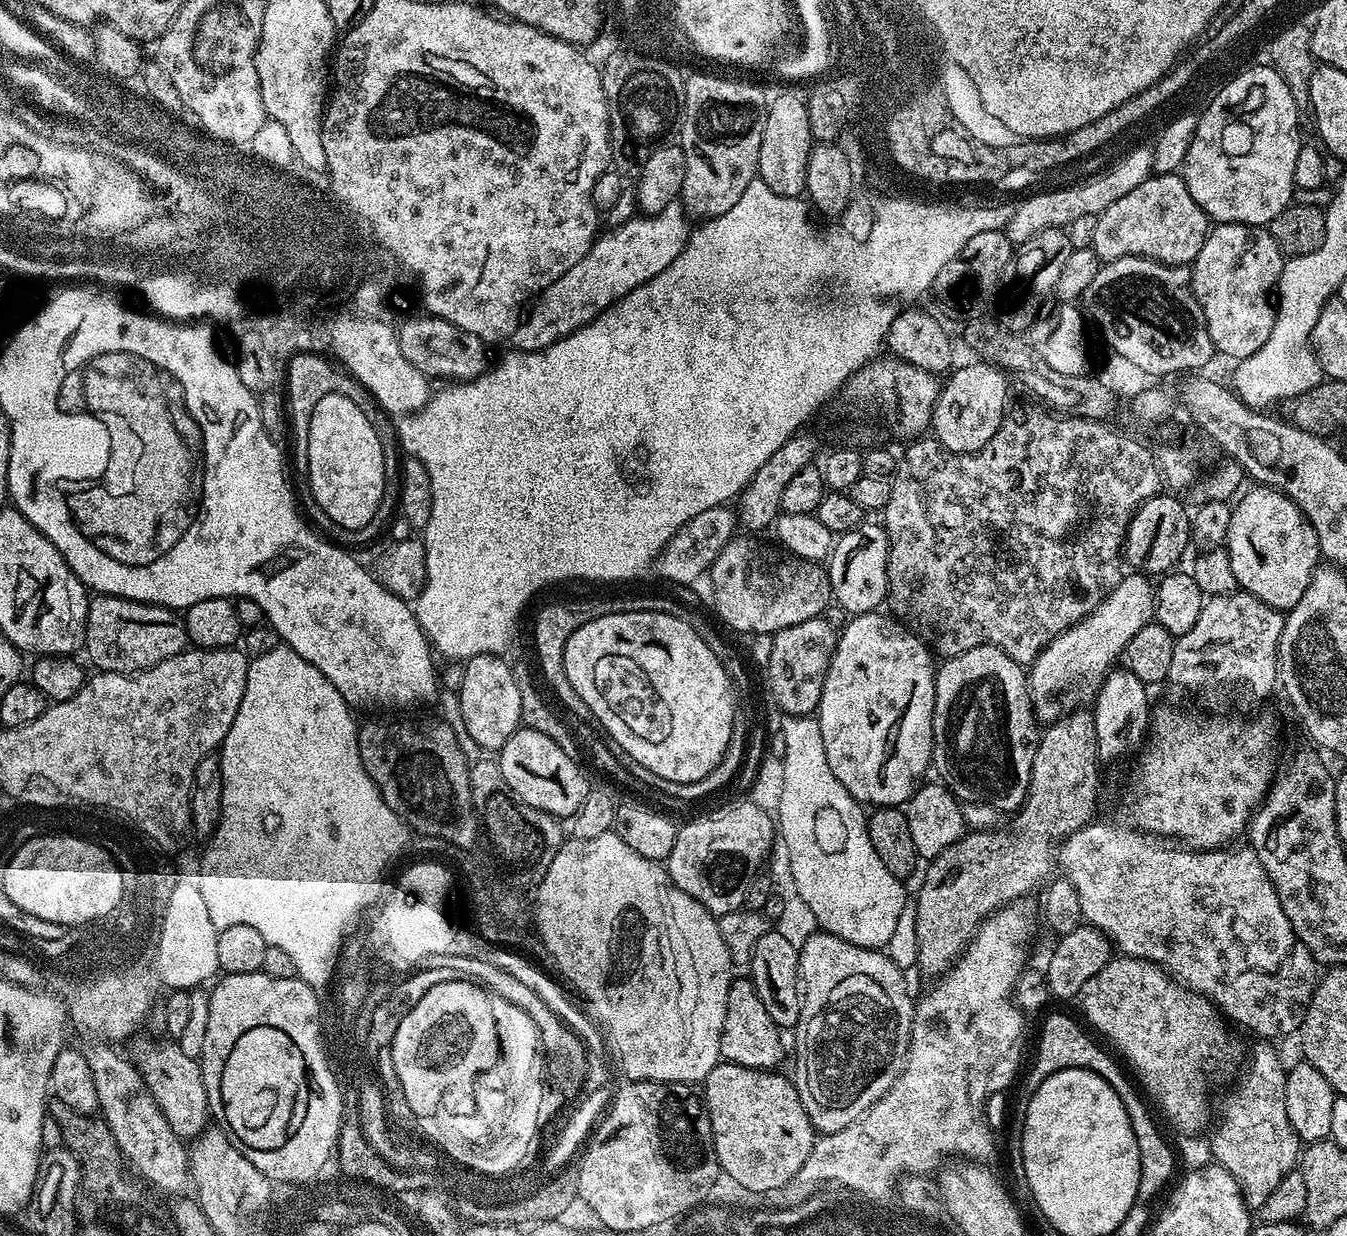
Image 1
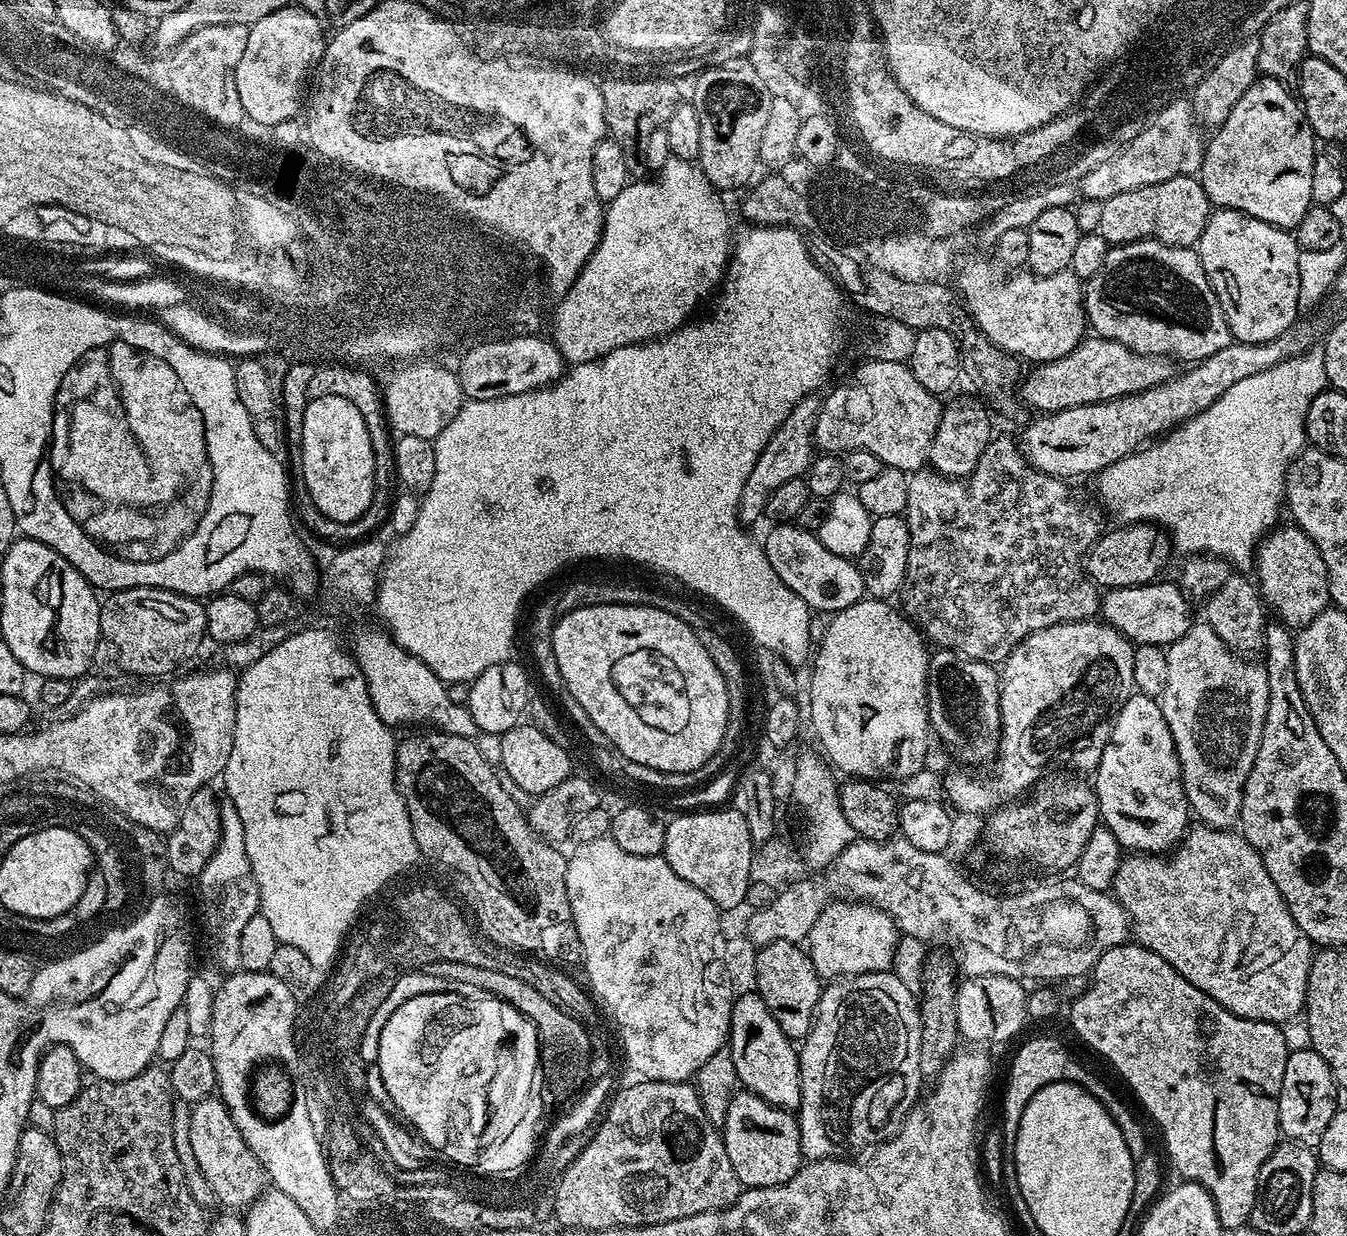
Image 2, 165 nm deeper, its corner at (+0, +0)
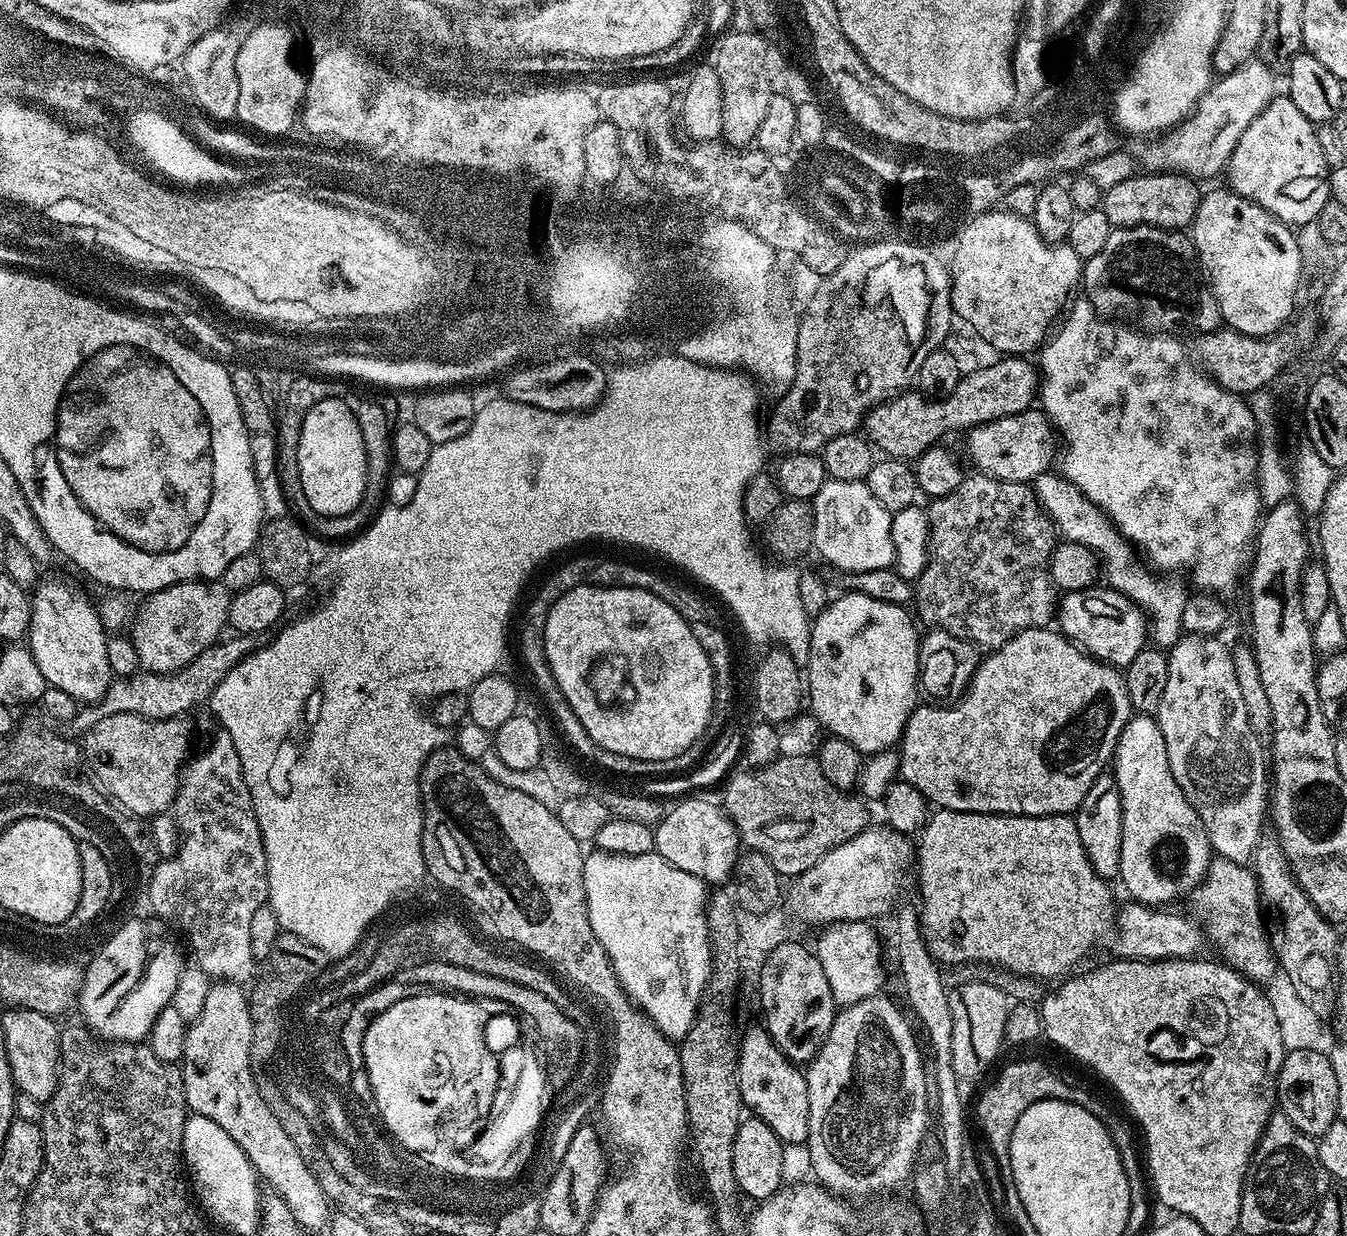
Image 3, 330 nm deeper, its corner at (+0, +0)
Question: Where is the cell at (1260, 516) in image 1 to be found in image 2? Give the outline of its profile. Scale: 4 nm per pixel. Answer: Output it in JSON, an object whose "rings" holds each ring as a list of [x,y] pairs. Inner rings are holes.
{"rings":[[[1277,526],[1260,542],[1254,557],[1255,583],[1267,607],[1277,612],[1279,623],[1299,630],[1329,607],[1328,571],[1322,554],[1301,528]]]}

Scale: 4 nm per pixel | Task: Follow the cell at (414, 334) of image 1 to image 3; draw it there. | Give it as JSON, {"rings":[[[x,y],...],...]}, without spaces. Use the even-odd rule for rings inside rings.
{"rings":[[[568,355],[564,359],[548,358],[547,367],[539,369],[535,364],[520,366],[507,373],[503,395],[519,404],[529,404],[551,412],[574,412],[587,410],[601,399],[606,388],[606,372],[599,364],[592,362],[582,375],[584,361]]]}

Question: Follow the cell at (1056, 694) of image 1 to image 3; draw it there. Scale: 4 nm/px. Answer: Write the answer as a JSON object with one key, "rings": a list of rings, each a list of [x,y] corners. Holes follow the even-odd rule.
{"rings":[[[1031,628],[1007,640],[1001,648],[989,651],[988,656],[979,661],[968,691],[951,706],[937,706],[925,703],[912,711],[912,717],[904,728],[898,745],[898,776],[910,786],[914,786],[928,799],[929,805],[937,809],[949,808],[955,812],[977,812],[995,816],[1067,816],[1075,813],[1086,798],[1090,786],[1099,776],[1105,775],[1107,766],[1116,754],[1116,743],[1122,730],[1132,719],[1132,703],[1126,690],[1121,669],[1105,664],[1103,660],[1088,655],[1083,648],[1069,640],[1063,632],[1047,628]]]}

